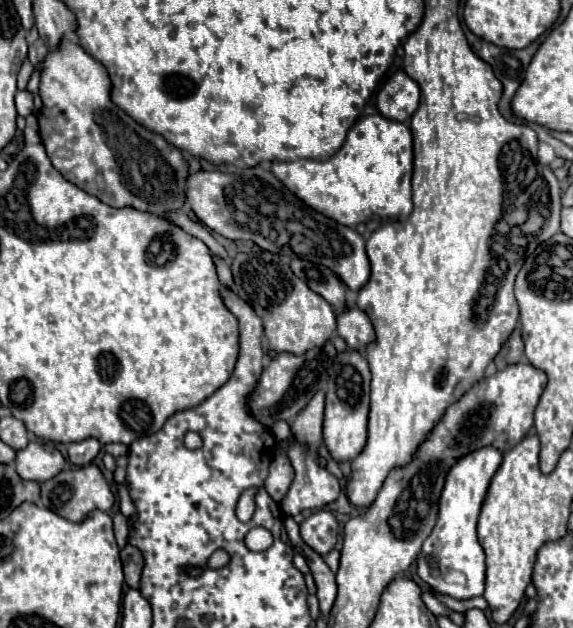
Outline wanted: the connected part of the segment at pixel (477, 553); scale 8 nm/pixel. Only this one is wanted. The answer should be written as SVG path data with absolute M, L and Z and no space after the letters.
M494 446L474 450L448 470L444 490L440 496L438 520L432 534L422 544L418 556L418 576L434 590L448 594L456 600L470 600L484 594L484 550L476 538L476 522L480 516L482 502L490 488L490 480L504 460L504 454Z

